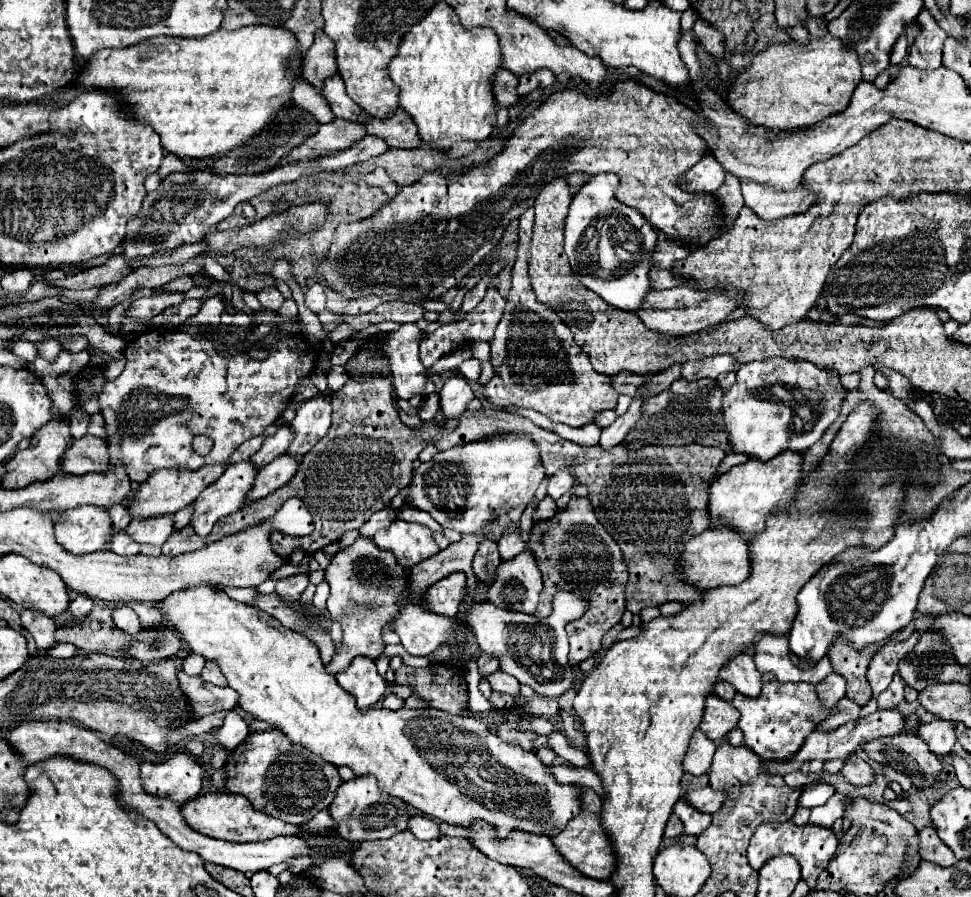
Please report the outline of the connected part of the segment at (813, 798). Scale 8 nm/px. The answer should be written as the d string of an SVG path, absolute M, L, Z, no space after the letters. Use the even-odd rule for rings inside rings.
M822 782L822 784L818 784L818 786L814 786L814 788L810 788L810 790L806 790L806 792L802 792L802 796L800 796L800 806L806 806L806 808L814 808L814 806L824 806L826 802L828 802L828 798L834 794L836 790L834 790L834 786L830 786L830 784L826 784L826 782Z

